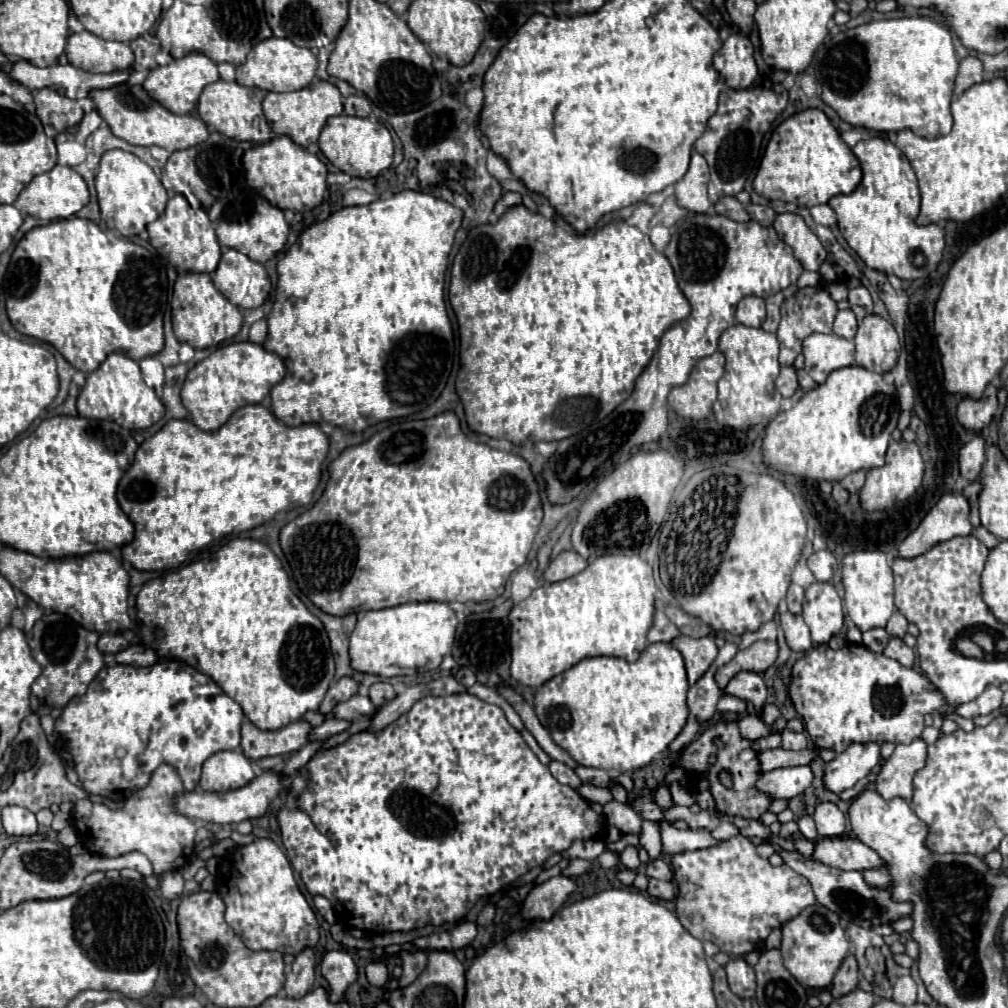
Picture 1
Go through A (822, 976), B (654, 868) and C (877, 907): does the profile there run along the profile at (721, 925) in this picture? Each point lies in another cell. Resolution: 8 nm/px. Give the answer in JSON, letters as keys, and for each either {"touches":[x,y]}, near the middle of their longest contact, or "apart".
{"A":{"touches":[797,915]},"B":{"touches":[671,868]},"C":{"touches":[804,877]}}

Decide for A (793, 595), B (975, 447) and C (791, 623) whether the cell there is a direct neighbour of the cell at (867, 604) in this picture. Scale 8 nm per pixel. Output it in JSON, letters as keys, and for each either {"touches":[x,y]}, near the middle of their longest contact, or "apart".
{"A":"apart","B":"apart","C":"apart"}

